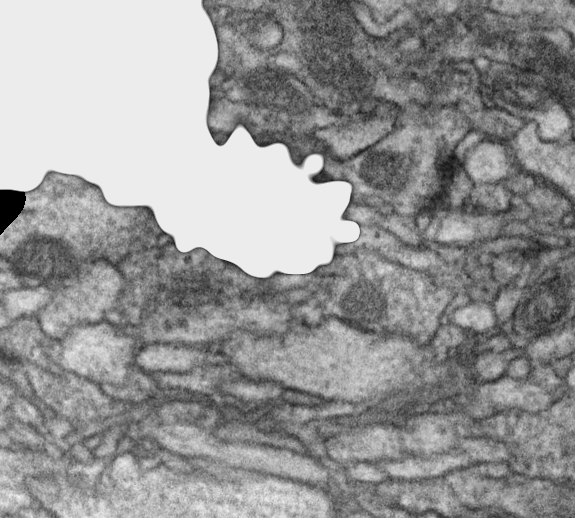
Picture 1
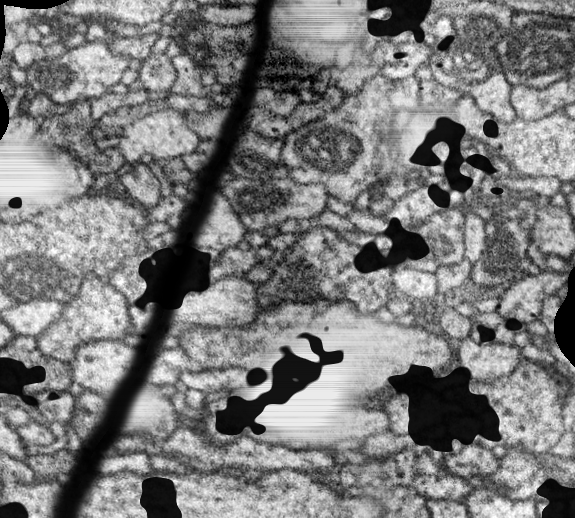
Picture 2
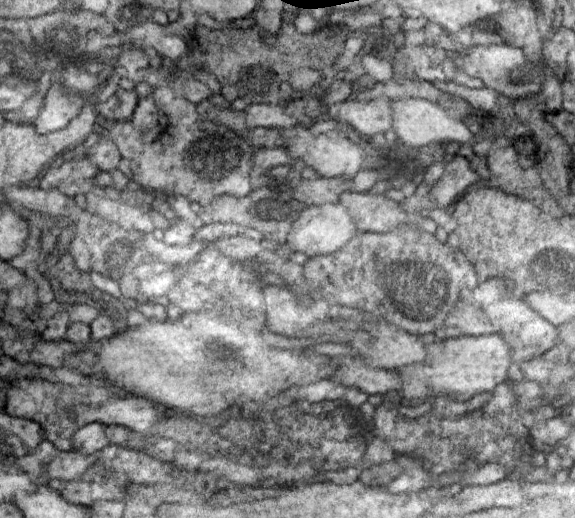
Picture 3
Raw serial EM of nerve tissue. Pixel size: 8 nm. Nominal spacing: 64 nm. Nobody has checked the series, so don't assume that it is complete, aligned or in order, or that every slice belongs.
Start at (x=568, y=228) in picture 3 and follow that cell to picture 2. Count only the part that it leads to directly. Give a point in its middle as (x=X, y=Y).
(x=88, y=235)

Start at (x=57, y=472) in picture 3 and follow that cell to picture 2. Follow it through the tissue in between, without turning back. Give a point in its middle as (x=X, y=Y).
(x=474, y=460)

